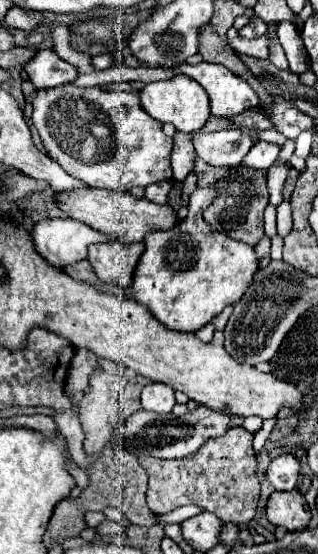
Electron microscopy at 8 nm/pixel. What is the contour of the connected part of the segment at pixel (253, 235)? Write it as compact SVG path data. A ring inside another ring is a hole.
M195 159L193 173L197 175L197 187L211 187L213 183L217 183L221 179L229 181L229 185L225 189L221 189L221 193L203 211L205 221L215 229L225 231L229 237L233 237L237 241L257 245L257 241L263 237L263 209L269 205L267 173L261 169L245 167L245 165L213 167L213 165L207 165L203 159Z

